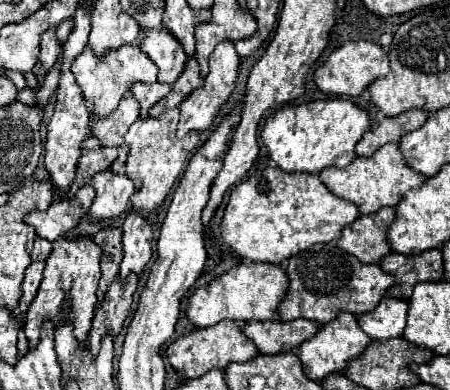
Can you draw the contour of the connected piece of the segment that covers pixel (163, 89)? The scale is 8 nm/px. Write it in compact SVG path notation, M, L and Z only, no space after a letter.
M137 81L137 83L133 83L131 91L141 105L141 113L145 115L159 99L163 99L171 91L171 85L169 83L159 83L159 81L155 81L155 83Z

